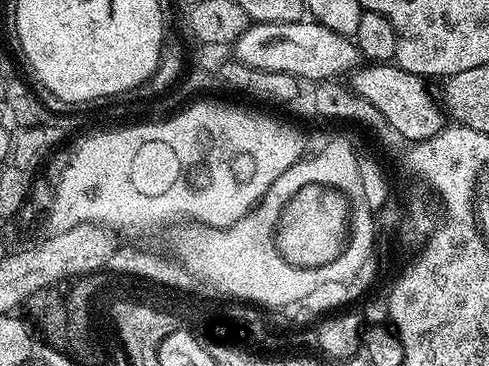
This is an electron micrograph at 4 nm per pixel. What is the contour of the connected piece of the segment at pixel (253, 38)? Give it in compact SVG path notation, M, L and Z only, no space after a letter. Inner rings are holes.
M313 20L278 24L249 23L235 42L234 56L239 63L251 68L261 68L266 72L288 72L311 82L331 79L342 72L349 73L362 60L362 53L351 37L340 35Z

